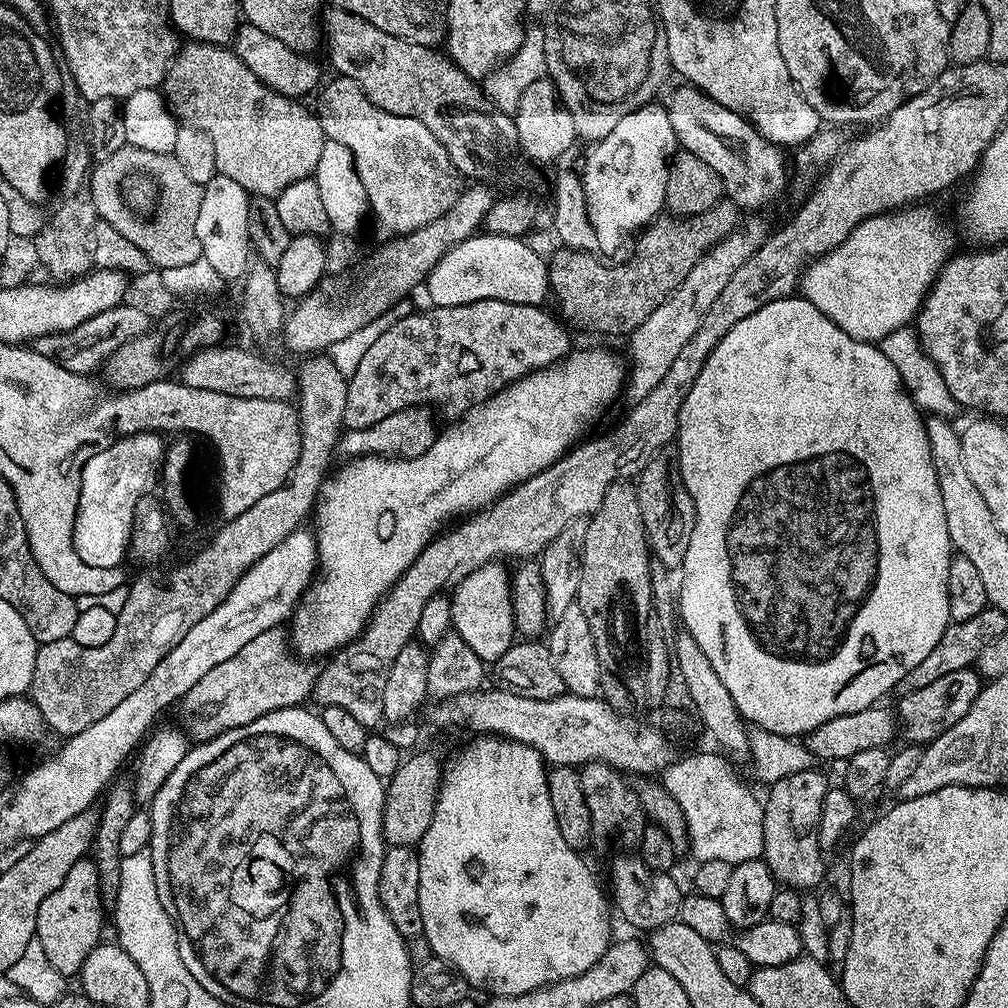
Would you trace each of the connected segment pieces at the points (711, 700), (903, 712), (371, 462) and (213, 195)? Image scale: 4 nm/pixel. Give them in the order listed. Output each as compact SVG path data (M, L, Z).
M687 630L681 631L681 636L674 640L674 664L685 678L690 695L694 698L699 723L712 731L713 738L725 748L720 747L733 761L744 759L747 761L750 756L749 725L740 715L738 706L734 706L734 698L730 698L730 690L726 690L726 686L722 686L722 678L718 678L718 674L714 674L714 666L710 666L710 658L706 658L706 654L702 654L702 646L698 646L698 642L694 642L694 638Z
M975 667L954 670L954 674L946 674L946 678L938 678L938 682L930 682L930 686L919 688L914 692L901 695L898 707L898 724L907 743L912 746L927 746L937 740L954 722L966 718L970 706L978 698L982 687L982 677Z
M588 348L585 352L573 351L562 363L553 365L551 368L544 368L541 371L533 372L529 376L523 376L521 380L515 380L507 388L485 400L483 404L472 409L471 412L464 413L463 417L455 421L456 424L448 433L437 437L433 445L420 457L413 460L397 458L383 458L375 456L361 456L347 461L345 468L339 470L337 476L329 475L325 479L324 487L321 488L319 499L317 499L314 509L314 535L316 537L316 555L318 557L318 575L315 577L314 586L309 587L300 603L296 605L295 612L290 617L290 644L296 654L302 658L316 658L312 656L324 656L335 654L340 649L353 643L364 633L368 627L368 621L372 618L372 613L376 611L377 605L384 596L402 578L402 574L408 567L416 561L418 554L427 544L436 539L438 533L445 527L447 520L452 520L455 516L460 516L463 512L475 514L493 504L501 496L512 491L517 484L528 480L531 476L537 476L544 469L555 464L563 456L568 455L570 449L581 439L580 435L611 406L616 400L616 395L621 395L626 384L626 364L619 360L612 352L607 352L604 348Z
M217 179L204 188L202 210L198 210L198 242L202 257L221 278L221 281L243 281L248 275L250 261L253 259L252 239L250 238L249 197L238 182Z

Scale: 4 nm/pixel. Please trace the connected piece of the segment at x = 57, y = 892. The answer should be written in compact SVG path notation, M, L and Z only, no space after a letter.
M91 859L79 860L70 866L70 874L51 894L38 906L38 922L36 923L36 940L42 942L42 951L50 961L50 966L58 970L65 978L72 978L79 973L86 962L90 950L101 943L100 931L104 928L104 911L106 905L100 894L100 871Z

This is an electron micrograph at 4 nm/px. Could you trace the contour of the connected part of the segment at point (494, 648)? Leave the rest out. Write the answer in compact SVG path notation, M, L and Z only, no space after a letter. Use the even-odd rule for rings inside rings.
M493 562L474 570L474 574L470 574L461 584L456 585L450 596L452 601L451 631L457 632L462 642L466 642L466 646L470 646L470 650L474 650L474 654L478 654L478 658L482 658L485 662L495 662L498 658L502 658L502 654L506 654L506 650L512 648L516 636L512 613L512 582L509 569L506 570L504 567L503 563Z

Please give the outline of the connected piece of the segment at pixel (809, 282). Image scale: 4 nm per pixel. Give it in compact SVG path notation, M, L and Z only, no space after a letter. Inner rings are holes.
M908 206L891 214L869 216L839 246L804 269L802 296L818 306L834 326L846 330L850 338L879 342L886 334L894 334L894 330L907 328L915 321L932 285L953 255L951 230L924 206Z

